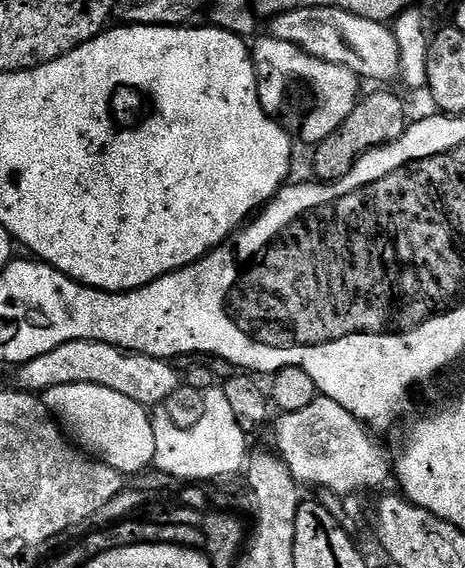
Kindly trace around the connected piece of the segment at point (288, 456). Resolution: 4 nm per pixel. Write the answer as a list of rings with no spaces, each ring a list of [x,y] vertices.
[[[317,396],[316,401],[310,403],[310,407],[283,414],[279,419],[281,421],[276,425],[274,449],[301,486],[317,485],[317,490],[345,495],[344,493],[356,493],[359,489],[376,489],[393,472],[393,462],[390,457],[388,461],[388,453],[384,450],[383,443],[372,438],[373,430],[354,415],[350,415],[346,407],[334,403],[328,397]]]

